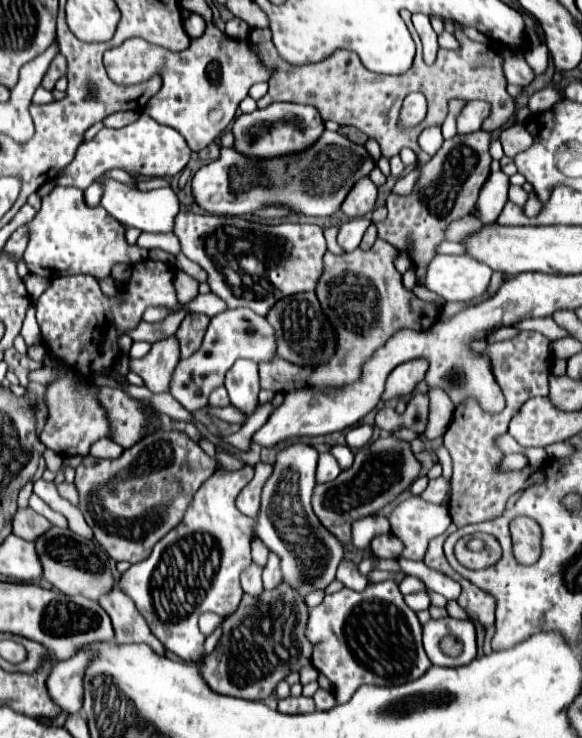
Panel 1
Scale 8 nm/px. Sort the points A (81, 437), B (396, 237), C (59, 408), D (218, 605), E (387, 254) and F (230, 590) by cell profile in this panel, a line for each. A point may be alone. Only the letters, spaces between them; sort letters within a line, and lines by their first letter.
A C
B
D F
E

